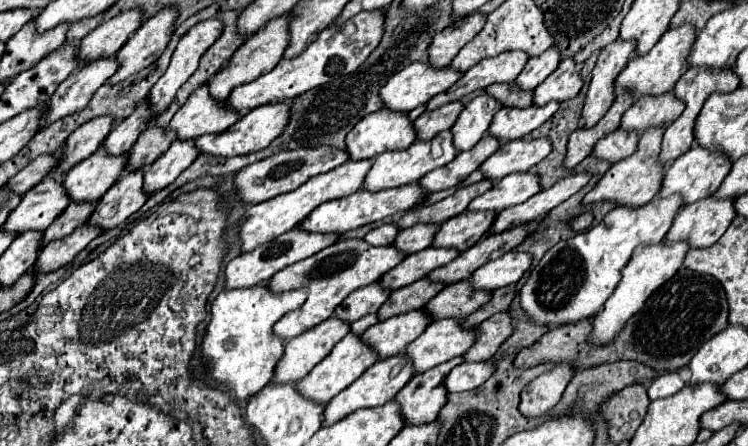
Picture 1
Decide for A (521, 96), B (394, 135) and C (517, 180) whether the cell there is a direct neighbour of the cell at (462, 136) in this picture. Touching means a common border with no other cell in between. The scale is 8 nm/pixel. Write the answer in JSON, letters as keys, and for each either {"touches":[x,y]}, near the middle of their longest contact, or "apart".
{"A":{"touches":[495,98]},"B":"apart","C":"apart"}

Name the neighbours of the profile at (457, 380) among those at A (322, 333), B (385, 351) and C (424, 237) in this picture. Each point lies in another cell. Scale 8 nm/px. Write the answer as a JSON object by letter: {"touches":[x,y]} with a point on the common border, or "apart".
{"A":"apart","B":"apart","C":"apart"}

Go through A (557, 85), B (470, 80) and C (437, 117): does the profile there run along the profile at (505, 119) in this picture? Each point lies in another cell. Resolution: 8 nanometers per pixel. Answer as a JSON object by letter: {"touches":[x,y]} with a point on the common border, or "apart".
{"A":{"touches":[546,103]},"B":"apart","C":"apart"}

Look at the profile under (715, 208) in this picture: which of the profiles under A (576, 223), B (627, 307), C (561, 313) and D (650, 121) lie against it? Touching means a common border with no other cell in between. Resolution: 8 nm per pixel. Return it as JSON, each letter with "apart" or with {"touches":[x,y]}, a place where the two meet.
{"A":"apart","B":{"touches":[678,240]},"C":{"touches":[673,222]},"D":"apart"}

